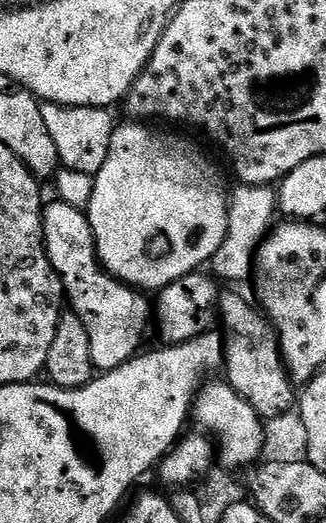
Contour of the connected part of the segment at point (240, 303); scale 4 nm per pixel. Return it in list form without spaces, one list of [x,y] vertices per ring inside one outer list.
[[[223,292],[218,298],[217,312],[224,330],[224,380],[258,412],[259,417],[269,419],[282,416],[295,408],[296,386],[282,363],[278,332],[251,305],[238,293]]]

